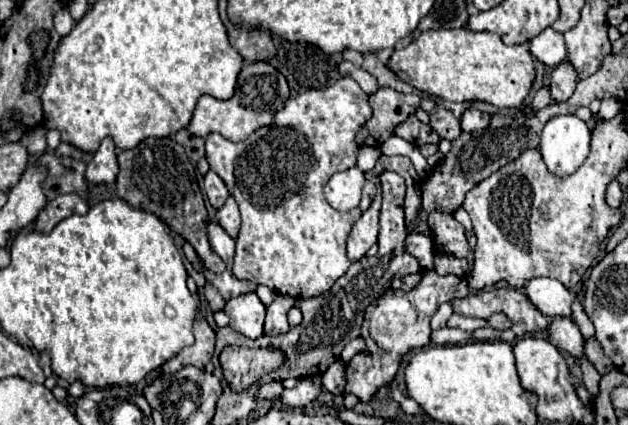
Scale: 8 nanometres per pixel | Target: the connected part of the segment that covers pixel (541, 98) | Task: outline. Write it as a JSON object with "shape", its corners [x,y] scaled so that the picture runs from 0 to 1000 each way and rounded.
{"shape":[[[861,207],[861,212],[855,212],[855,221],[852,221],[849,240],[846,240],[846,254],[855,264],[855,259],[861,259],[861,254],[874,249],[877,240],[881,240],[881,235],[877,235],[877,226],[874,226],[871,207]]]}

